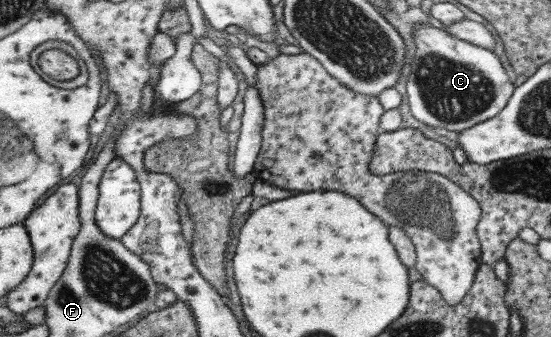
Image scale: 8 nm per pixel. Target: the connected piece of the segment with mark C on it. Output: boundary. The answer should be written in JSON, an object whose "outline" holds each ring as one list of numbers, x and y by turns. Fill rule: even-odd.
{"outline":[[416,26,413,34,417,51,406,90,414,118,431,127,462,132,498,115,515,88,493,52,460,40,443,28]]}

